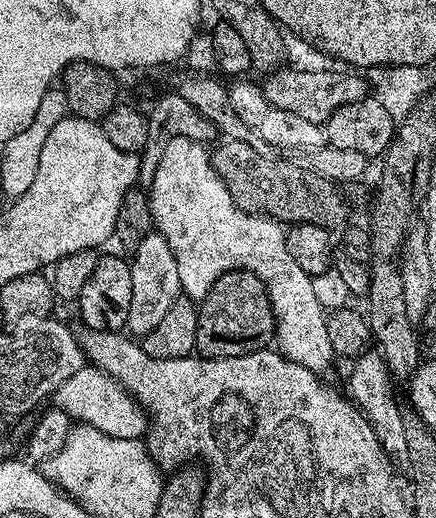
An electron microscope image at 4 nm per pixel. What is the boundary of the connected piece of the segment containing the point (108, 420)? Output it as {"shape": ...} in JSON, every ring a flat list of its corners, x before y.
{"shape":[[83,364,80,372,68,376,52,395,55,407,61,408,67,418,83,426,91,426,120,440,141,439,148,429,148,415,142,405,98,366]]}

